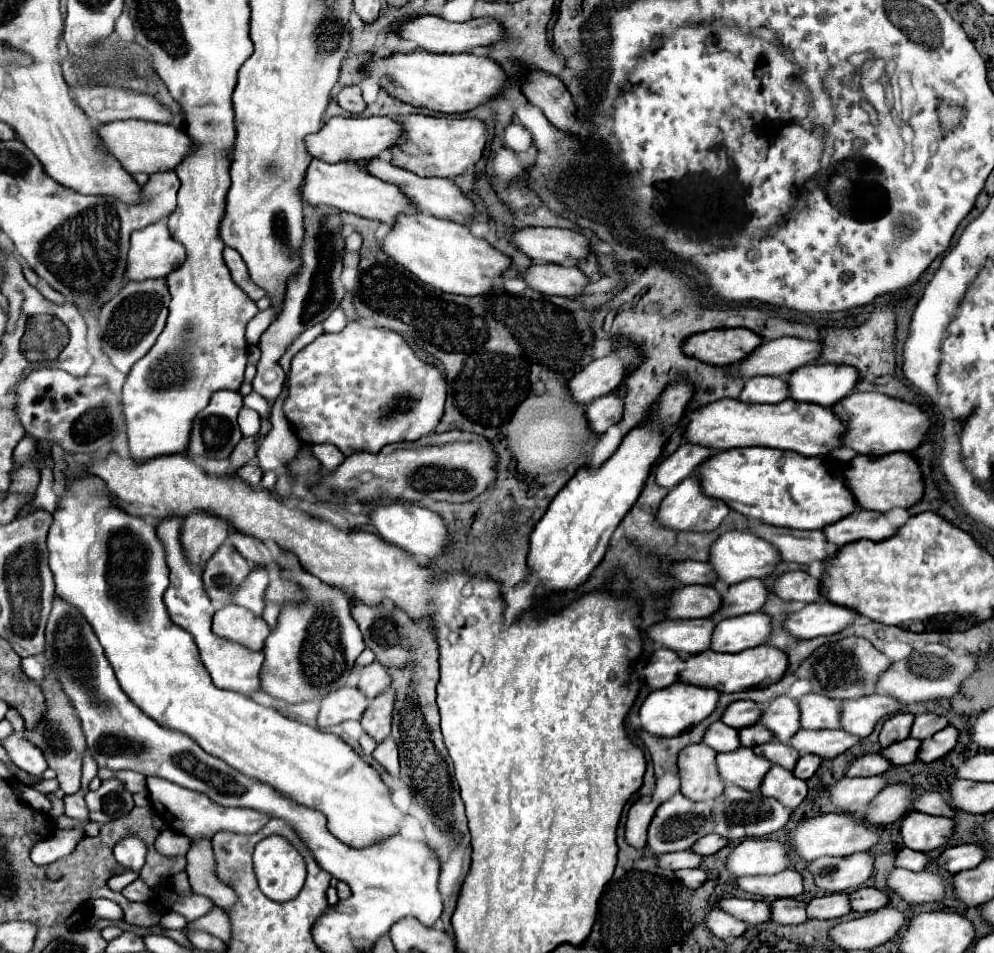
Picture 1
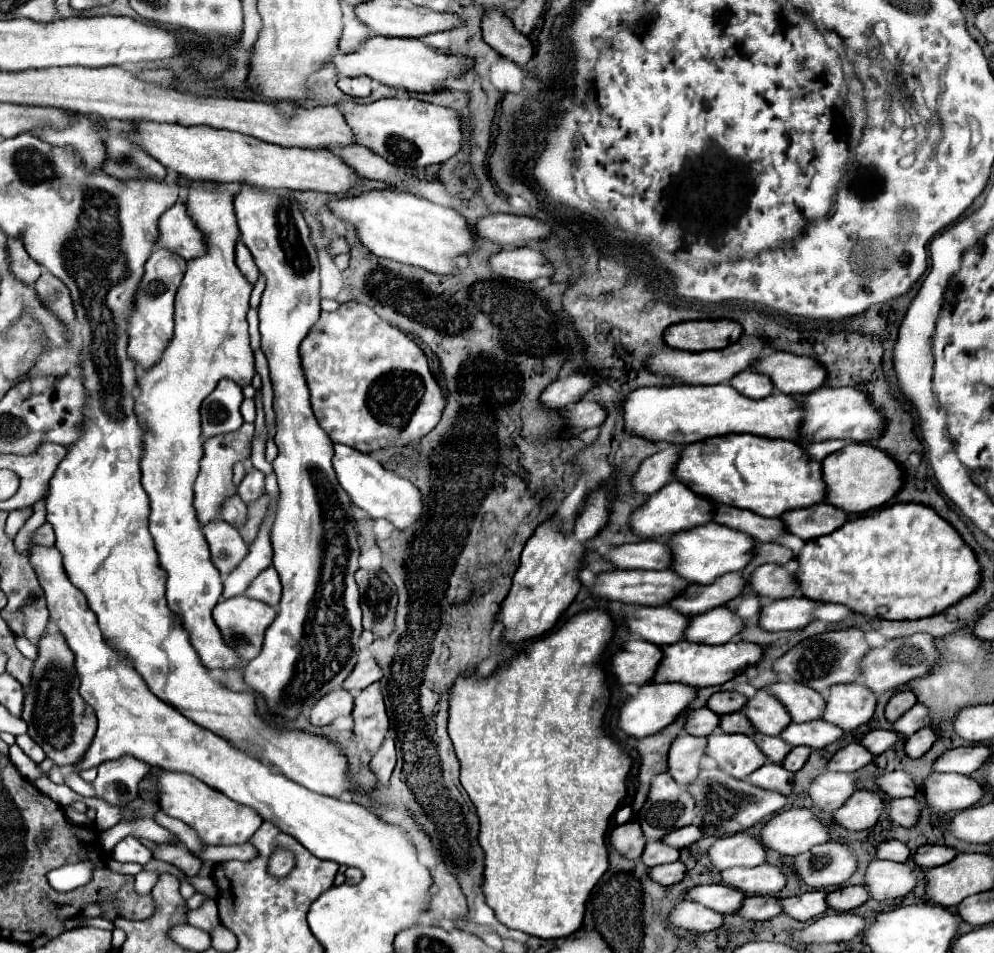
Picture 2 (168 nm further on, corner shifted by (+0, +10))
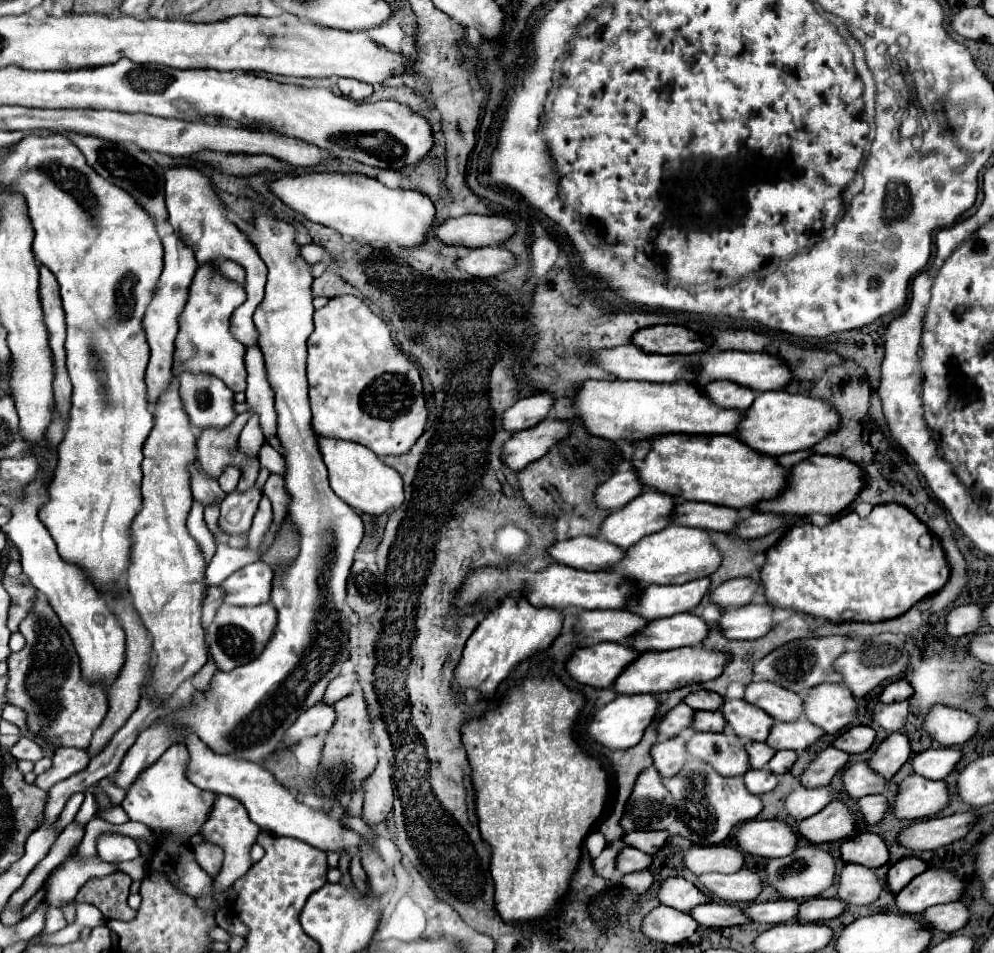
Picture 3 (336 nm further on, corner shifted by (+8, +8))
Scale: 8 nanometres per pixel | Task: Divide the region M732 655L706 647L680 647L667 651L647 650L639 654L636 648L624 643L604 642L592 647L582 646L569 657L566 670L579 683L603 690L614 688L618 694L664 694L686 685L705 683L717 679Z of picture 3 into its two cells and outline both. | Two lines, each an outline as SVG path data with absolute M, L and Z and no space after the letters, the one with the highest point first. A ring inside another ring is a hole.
M604 642L593 645L592 647L582 646L569 657L566 662L566 670L579 683L591 685L592 687L603 690L604 688L614 688L615 680L619 674L635 662L639 657L636 648L625 645L624 643Z
M680 647L667 651L647 650L639 655L631 666L615 680L614 689L618 694L664 694L668 691L686 687L686 685L705 683L707 680L717 679L723 673L724 667L730 663L732 655L706 647Z

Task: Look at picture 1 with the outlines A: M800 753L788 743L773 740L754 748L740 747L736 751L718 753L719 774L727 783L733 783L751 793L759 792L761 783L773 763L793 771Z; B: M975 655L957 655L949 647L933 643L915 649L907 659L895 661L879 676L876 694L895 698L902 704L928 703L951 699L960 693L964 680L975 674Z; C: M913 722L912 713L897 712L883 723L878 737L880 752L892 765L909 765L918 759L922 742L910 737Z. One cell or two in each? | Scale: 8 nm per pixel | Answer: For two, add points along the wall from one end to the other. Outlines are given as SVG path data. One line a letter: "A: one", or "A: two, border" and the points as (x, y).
A: two, border (752, 748), (755, 753), (772, 763)
B: one
C: two, border (909, 737), (894, 742), (880, 748)

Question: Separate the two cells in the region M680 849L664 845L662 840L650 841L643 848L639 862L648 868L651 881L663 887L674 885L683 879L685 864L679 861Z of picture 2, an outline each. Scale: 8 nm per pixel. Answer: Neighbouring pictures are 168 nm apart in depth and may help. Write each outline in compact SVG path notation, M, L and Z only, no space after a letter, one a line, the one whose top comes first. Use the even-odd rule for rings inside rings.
M662 840L650 841L643 848L643 853L639 856L639 862L643 863L647 868L655 867L655 865L663 865L673 863L679 860L680 849L664 845Z
M677 860L673 863L655 865L655 867L648 868L647 874L651 881L655 881L655 883L667 887L681 881L685 870L685 864Z

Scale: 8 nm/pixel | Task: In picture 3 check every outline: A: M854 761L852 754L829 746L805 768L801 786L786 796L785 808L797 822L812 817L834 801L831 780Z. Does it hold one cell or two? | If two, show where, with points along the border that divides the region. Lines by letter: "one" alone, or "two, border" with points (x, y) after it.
A: two, border (829, 785), (815, 787), (801, 786)

